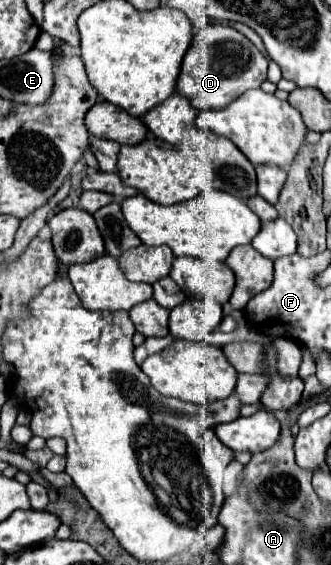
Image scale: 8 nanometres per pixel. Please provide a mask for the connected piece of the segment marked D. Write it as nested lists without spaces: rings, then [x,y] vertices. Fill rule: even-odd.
[[[209,23],[193,39],[189,51],[183,57],[181,73],[177,79],[177,93],[191,99],[193,107],[201,111],[223,109],[245,91],[259,87],[265,79],[267,79],[267,57],[263,57],[261,51],[233,27]]]

